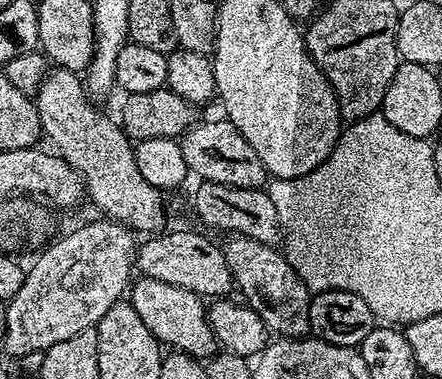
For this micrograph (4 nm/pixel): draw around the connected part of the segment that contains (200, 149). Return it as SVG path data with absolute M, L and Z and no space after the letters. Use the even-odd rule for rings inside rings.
M225 117L195 122L182 132L180 142L187 172L191 176L199 175L199 180L240 189L261 188L267 182L266 167L260 157L256 157L256 149L244 141L236 125L232 125Z

